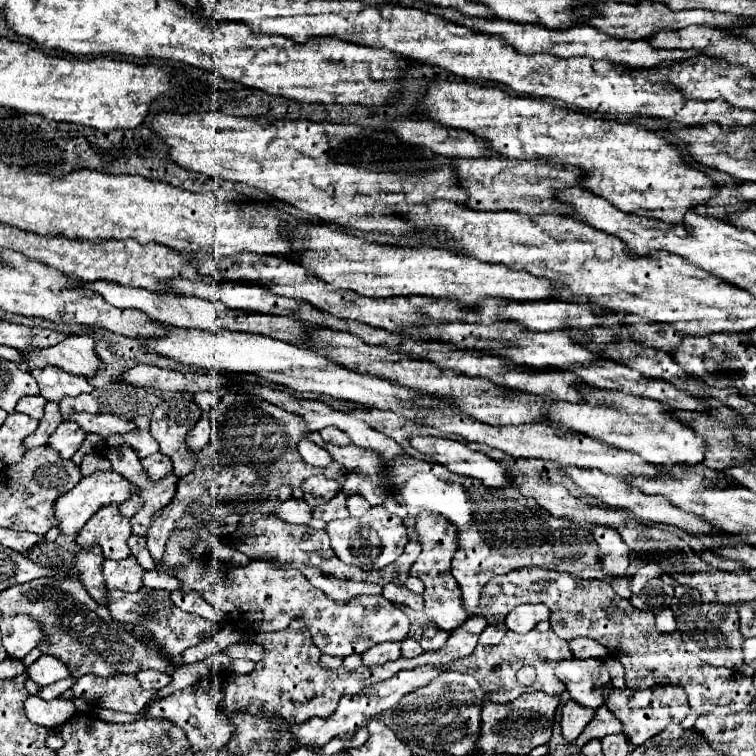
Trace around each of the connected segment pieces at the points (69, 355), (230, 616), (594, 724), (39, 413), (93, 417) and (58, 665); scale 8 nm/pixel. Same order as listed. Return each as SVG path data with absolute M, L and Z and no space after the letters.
M68 336L64 342L44 348L44 350L26 350L26 370L56 366L68 374L96 376L102 368L102 360L94 350L92 336Z
M174 530L164 548L162 568L164 568L164 572L168 572L180 580L182 592L194 590L194 592L202 594L204 600L208 604L212 604L216 610L220 610L220 614L224 614L224 618L230 620L232 626L240 632L250 632L250 634L276 632L276 630L284 630L284 626L288 626L288 622L292 622L292 618L304 618L314 644L320 648L322 654L330 654L330 656L350 656L352 652L362 654L364 650L368 650L380 642L402 642L408 636L410 620L396 604L386 604L382 608L374 606L372 610L356 608L356 600L380 598L380 596L358 596L348 602L338 602L338 600L328 598L322 590L314 588L300 570L282 570L282 568L274 568L274 566L270 566L266 562L258 562L258 560L252 560L248 566L236 566L236 564L230 565L230 562L222 562L222 560L214 558L212 554L196 556L194 554L196 540L198 540L198 536L192 530Z
M602 706L596 710L596 718L592 718L592 722L584 728L584 734L580 734L580 738L576 740L576 746L582 748L586 742L594 738L604 738L608 734L618 734L618 732L622 732L620 720L606 706Z
M26 396L16 404L16 412L28 414L30 418L40 420L44 416L44 406L46 406L46 400L42 396Z
M74 414L74 416L64 416L64 420L74 420L80 424L84 432L92 432L98 436L128 434L136 428L132 420L120 420L112 414Z
M44 654L36 662L32 662L26 672L38 686L48 686L56 682L56 674L68 674L68 668L56 656Z

